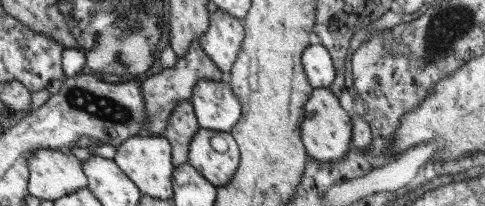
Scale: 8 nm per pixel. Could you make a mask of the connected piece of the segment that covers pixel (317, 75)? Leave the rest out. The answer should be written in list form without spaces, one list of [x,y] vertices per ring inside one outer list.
[[[310,45],[302,56],[303,68],[311,88],[329,88],[335,78],[335,67],[329,51],[322,45]]]

